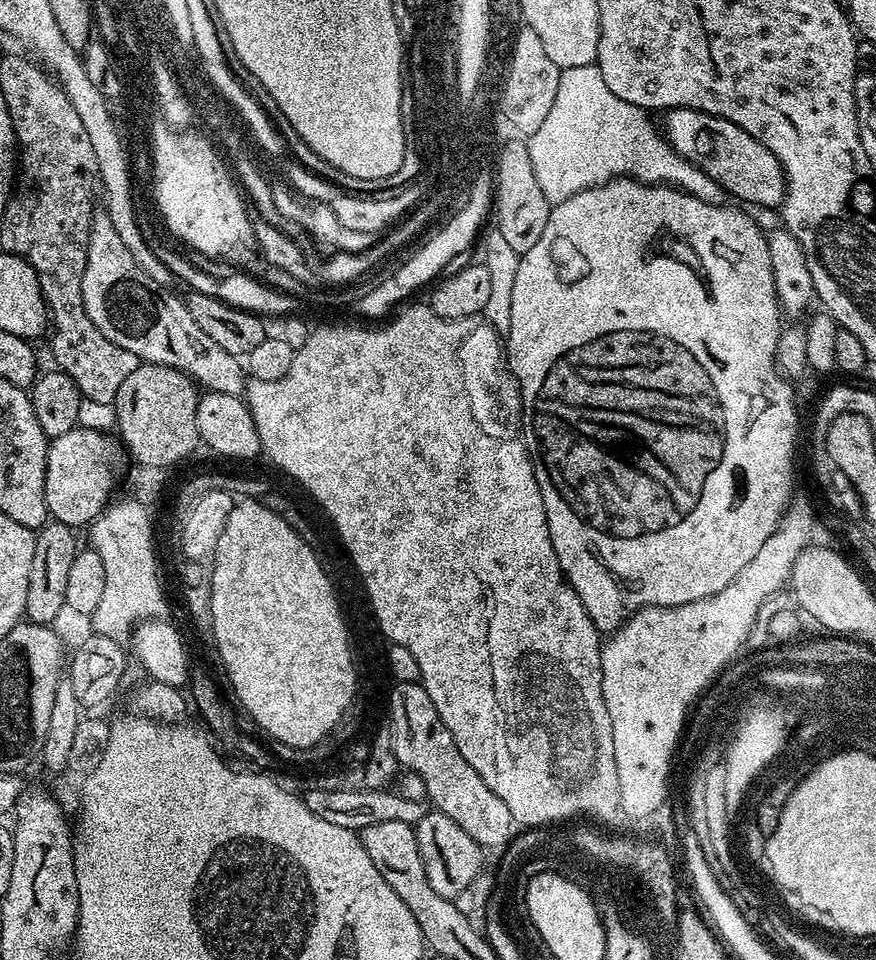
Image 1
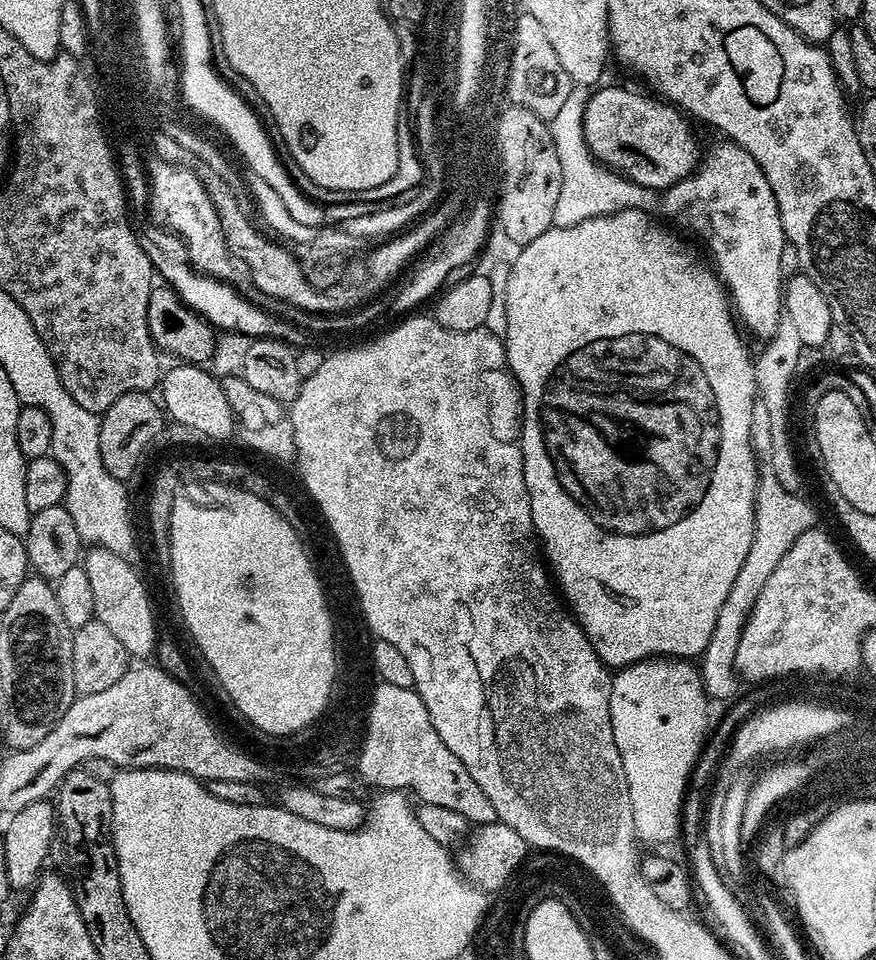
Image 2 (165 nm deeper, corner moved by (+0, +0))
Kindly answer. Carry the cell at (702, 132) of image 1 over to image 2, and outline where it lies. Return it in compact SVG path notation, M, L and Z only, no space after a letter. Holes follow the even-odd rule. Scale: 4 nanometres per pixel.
M597 87L593 91L597 92L593 96L589 95L584 102L584 137L588 149L601 164L613 168L629 180L638 182L638 186L657 190L667 190L670 186L674 186L677 180L686 178L696 170L702 159L702 147L700 148L700 140L692 129L693 121L685 113L676 105L652 94L643 96L632 88L604 87Z

